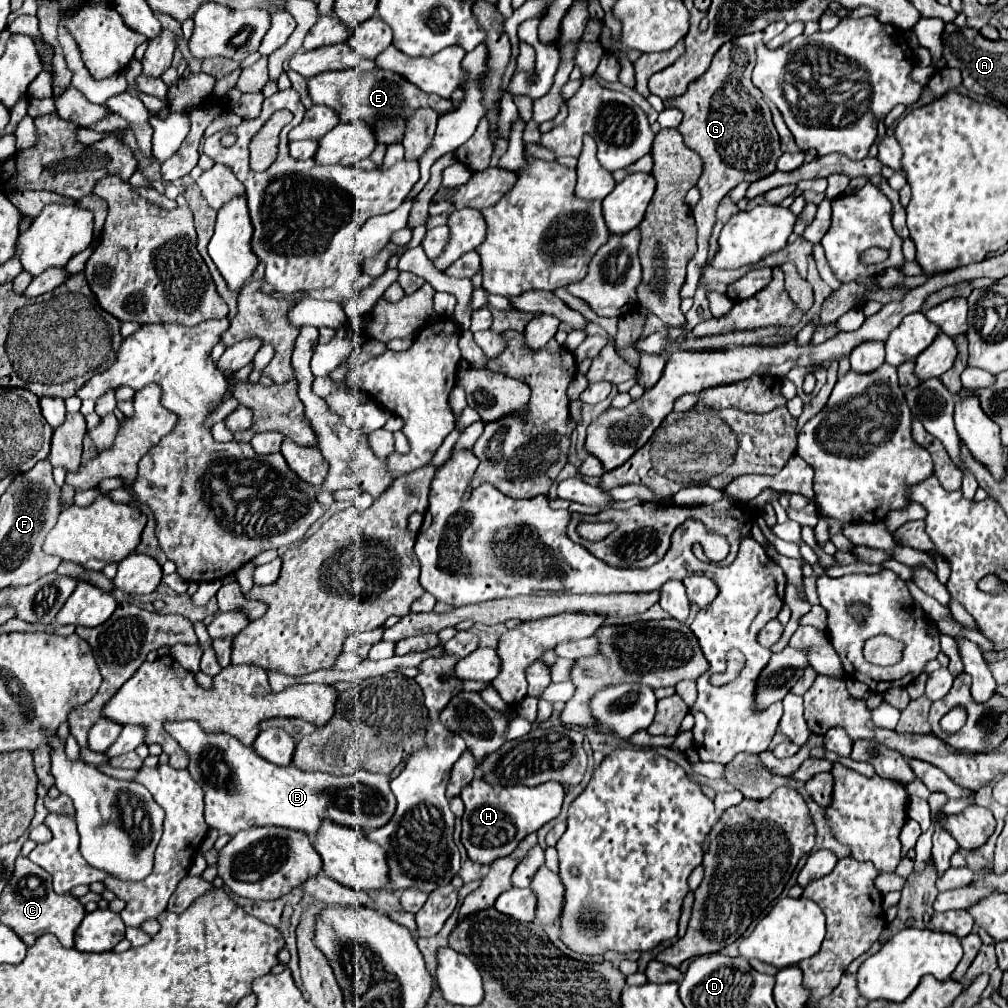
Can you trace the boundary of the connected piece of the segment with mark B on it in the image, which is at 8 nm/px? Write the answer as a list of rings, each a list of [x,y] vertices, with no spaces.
[[[196,720],[166,724],[166,730],[190,756],[188,772],[204,790],[208,826],[230,836],[252,826],[286,826],[312,836],[320,826],[320,818],[330,818],[368,834],[384,826],[394,814],[396,798],[388,786],[388,774],[358,770],[348,776],[332,776],[326,772],[302,772],[296,766],[276,766],[230,734],[202,730]]]

